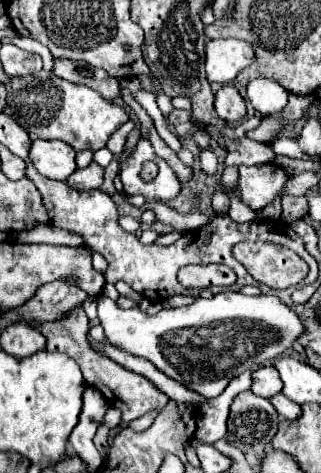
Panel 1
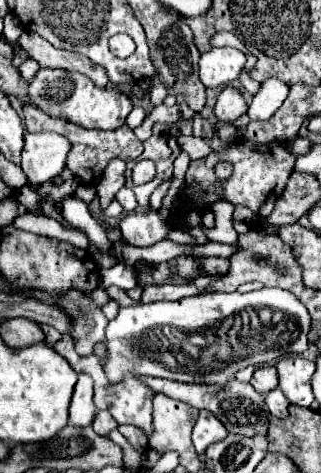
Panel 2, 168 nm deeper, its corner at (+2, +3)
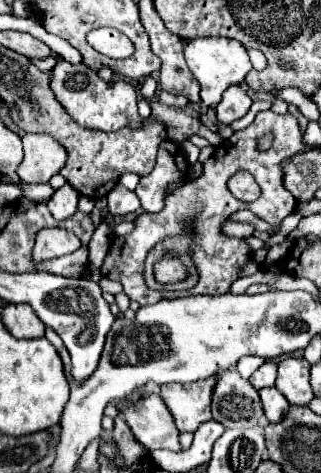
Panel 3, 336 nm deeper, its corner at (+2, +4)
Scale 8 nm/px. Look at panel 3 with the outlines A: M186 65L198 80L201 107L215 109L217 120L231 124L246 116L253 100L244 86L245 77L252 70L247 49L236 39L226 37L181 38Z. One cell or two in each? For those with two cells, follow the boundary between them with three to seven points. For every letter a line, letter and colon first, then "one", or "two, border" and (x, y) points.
A: two, border (243, 85), (230, 85), (222, 93), (219, 101), (214, 106), (215, 108)

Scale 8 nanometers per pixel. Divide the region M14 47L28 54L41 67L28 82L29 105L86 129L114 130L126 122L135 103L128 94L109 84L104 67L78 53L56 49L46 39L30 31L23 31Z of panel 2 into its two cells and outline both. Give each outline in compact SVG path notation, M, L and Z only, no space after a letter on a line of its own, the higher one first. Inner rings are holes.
M23 31L14 45L29 58L40 64L41 68L62 69L87 75L99 88L109 86L108 73L104 67L93 63L85 56L67 50L56 49L37 33Z
M40 68L28 82L27 102L54 118L86 129L114 130L126 122L135 103L113 85L99 88L87 75L62 69Z

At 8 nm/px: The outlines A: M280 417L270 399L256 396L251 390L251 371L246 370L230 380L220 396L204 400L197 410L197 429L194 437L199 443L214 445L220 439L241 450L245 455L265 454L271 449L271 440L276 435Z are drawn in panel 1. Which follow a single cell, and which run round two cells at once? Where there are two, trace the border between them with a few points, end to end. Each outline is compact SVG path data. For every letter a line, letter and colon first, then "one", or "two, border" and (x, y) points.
A: two, border (250, 389), (240, 391), (229, 405), (225, 438)

